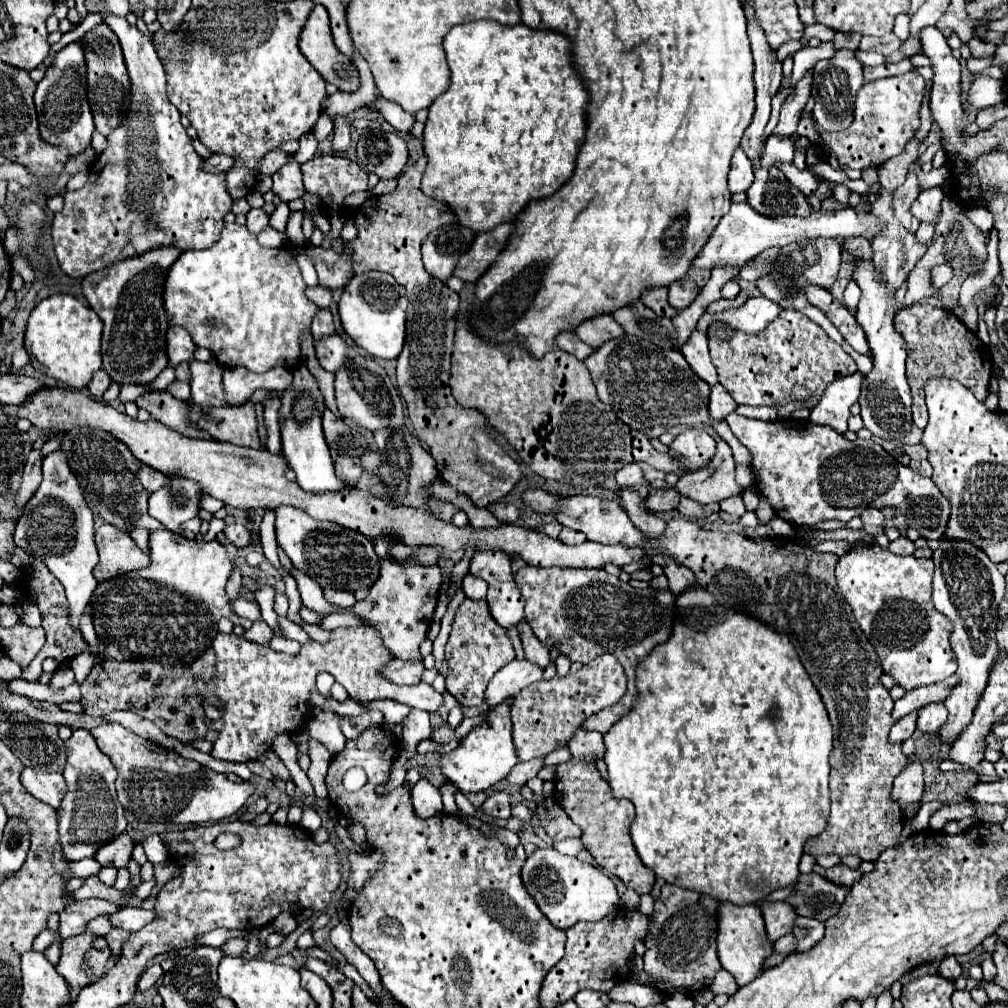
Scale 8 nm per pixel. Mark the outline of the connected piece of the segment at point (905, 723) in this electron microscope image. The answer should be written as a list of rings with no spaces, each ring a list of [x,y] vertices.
[[[913,711],[905,717],[901,717],[901,721],[897,721],[893,727],[891,727],[891,733],[889,733],[889,741],[905,741],[913,735],[915,731],[915,723],[917,723],[917,713],[919,711]]]

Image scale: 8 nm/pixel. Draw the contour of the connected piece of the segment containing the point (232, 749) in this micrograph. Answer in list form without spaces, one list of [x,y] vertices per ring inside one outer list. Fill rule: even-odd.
[[[343,627],[343,629],[335,629],[329,635],[327,643],[317,643],[317,641],[307,641],[305,645],[301,645],[301,651],[297,655],[285,655],[279,653],[271,647],[265,645],[257,645],[251,643],[235,633],[217,633],[215,641],[213,641],[213,651],[217,657],[215,663],[215,675],[209,681],[203,681],[201,685],[201,695],[205,699],[215,697],[219,701],[219,705],[215,705],[221,713],[221,721],[223,721],[223,729],[219,731],[219,737],[213,745],[213,757],[223,759],[223,761],[237,761],[237,763],[247,763],[247,761],[255,761],[261,755],[273,751],[273,741],[277,735],[287,733],[291,735],[291,731],[295,731],[299,725],[305,725],[311,719],[311,703],[309,703],[309,695],[315,689],[315,675],[319,675],[321,671],[327,671],[335,677],[337,683],[341,683],[349,697],[359,701],[359,703],[369,703],[375,699],[393,699],[397,703],[403,703],[407,707],[415,707],[415,709],[423,709],[429,713],[435,713],[439,709],[439,705],[443,703],[443,697],[427,683],[419,683],[415,687],[401,687],[401,685],[393,685],[383,673],[381,669],[393,661],[393,653],[389,653],[385,649],[385,645],[381,643],[381,633],[377,633],[375,627]]]

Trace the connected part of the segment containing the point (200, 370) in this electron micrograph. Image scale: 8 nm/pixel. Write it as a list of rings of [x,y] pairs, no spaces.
[[[191,359],[191,403],[205,409],[205,407],[215,407],[215,405],[225,405],[225,395],[223,395],[223,385],[221,385],[221,375],[223,367],[217,361],[201,363]]]

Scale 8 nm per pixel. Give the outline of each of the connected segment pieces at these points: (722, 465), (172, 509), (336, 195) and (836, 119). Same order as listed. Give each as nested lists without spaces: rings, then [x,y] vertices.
[[[719,439],[717,453],[707,469],[699,469],[695,473],[683,475],[675,489],[683,497],[691,497],[701,505],[721,503],[729,497],[743,497],[743,487],[735,481],[735,463],[731,461],[731,447]]]
[[[179,475],[167,477],[169,485],[163,485],[149,495],[149,515],[161,521],[169,531],[179,533],[187,539],[195,539],[195,533],[183,525],[199,515],[203,491],[193,479],[183,479]]]
[[[323,155],[323,157],[313,157],[311,161],[301,165],[303,171],[303,183],[305,183],[305,191],[315,193],[321,197],[321,211],[329,217],[331,221],[331,233],[329,237],[339,237],[341,227],[347,219],[345,211],[343,211],[343,199],[353,193],[353,191],[365,191],[367,189],[367,173],[353,161],[349,161],[347,157],[339,157],[339,155]]]
[[[839,49],[831,59],[823,59],[813,67],[813,89],[811,95],[815,97],[813,117],[817,123],[827,131],[841,131],[847,129],[853,121],[853,103],[855,93],[863,85],[863,73],[861,63],[855,57],[855,51]]]

